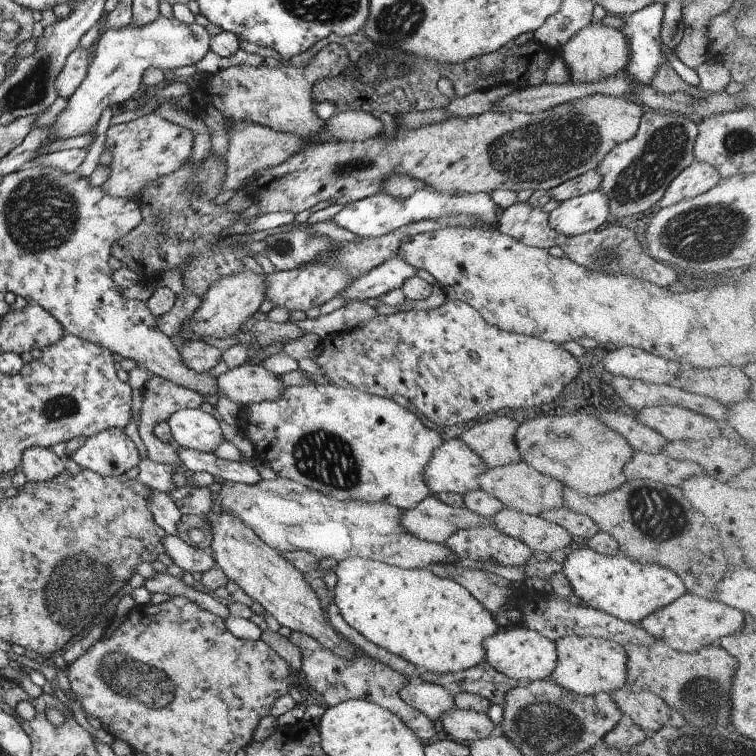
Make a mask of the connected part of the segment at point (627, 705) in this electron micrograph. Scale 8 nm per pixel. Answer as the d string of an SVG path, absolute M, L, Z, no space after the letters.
M628 686L611 692L611 697L625 719L637 724L643 731L656 733L670 724L670 710L663 698L650 691L632 692Z

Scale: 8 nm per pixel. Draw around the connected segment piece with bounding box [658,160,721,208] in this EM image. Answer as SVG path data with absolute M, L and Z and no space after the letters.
M695 160L670 183L658 202L658 208L704 194L714 188L720 179L720 173L712 165Z

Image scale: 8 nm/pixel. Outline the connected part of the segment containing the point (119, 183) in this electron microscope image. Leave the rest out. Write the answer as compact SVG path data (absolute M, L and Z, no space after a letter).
M154 111L136 120L114 125L107 130L105 145L105 149L112 148L112 172L101 187L111 195L135 199L148 183L183 167L190 159L192 145L193 133L189 129L167 121Z

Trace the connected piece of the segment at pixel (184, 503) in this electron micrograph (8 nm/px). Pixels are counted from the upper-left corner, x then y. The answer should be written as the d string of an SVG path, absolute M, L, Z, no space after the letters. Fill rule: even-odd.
M187 469L186 484L182 487L174 487L169 495L174 499L179 512L182 515L201 515L208 514L213 507L210 499L212 492L208 487L197 487L191 483L192 473Z

